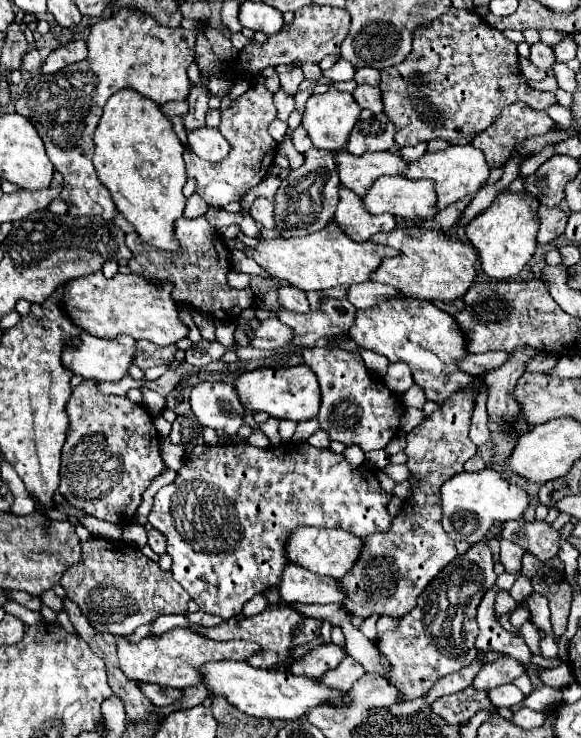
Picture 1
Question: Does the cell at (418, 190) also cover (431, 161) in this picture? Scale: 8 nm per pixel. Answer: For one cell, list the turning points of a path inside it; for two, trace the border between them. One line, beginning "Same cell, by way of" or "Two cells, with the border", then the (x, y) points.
Two cells, with the border (402, 174), (402, 176), (408, 177), (409, 179), (426, 179), (431, 180), (434, 183), (437, 198), (436, 206), (438, 207), (438, 212)

